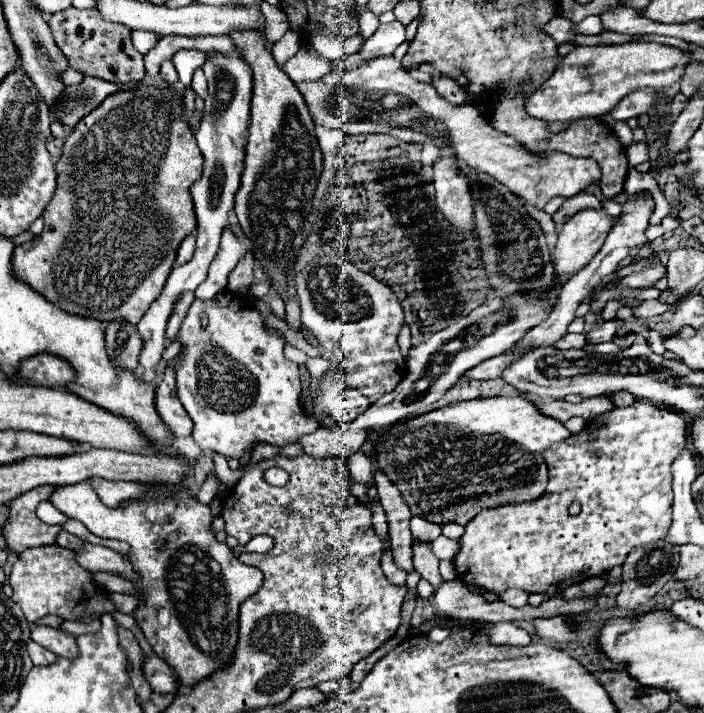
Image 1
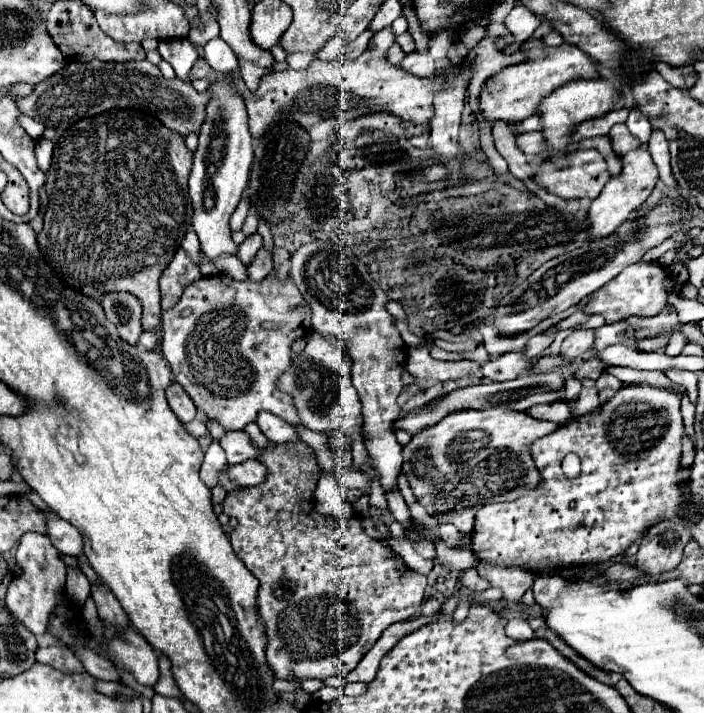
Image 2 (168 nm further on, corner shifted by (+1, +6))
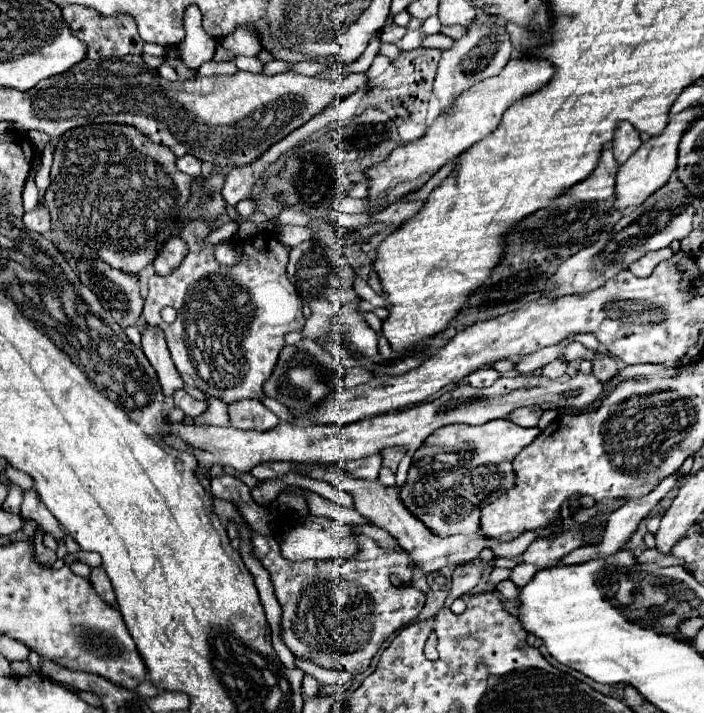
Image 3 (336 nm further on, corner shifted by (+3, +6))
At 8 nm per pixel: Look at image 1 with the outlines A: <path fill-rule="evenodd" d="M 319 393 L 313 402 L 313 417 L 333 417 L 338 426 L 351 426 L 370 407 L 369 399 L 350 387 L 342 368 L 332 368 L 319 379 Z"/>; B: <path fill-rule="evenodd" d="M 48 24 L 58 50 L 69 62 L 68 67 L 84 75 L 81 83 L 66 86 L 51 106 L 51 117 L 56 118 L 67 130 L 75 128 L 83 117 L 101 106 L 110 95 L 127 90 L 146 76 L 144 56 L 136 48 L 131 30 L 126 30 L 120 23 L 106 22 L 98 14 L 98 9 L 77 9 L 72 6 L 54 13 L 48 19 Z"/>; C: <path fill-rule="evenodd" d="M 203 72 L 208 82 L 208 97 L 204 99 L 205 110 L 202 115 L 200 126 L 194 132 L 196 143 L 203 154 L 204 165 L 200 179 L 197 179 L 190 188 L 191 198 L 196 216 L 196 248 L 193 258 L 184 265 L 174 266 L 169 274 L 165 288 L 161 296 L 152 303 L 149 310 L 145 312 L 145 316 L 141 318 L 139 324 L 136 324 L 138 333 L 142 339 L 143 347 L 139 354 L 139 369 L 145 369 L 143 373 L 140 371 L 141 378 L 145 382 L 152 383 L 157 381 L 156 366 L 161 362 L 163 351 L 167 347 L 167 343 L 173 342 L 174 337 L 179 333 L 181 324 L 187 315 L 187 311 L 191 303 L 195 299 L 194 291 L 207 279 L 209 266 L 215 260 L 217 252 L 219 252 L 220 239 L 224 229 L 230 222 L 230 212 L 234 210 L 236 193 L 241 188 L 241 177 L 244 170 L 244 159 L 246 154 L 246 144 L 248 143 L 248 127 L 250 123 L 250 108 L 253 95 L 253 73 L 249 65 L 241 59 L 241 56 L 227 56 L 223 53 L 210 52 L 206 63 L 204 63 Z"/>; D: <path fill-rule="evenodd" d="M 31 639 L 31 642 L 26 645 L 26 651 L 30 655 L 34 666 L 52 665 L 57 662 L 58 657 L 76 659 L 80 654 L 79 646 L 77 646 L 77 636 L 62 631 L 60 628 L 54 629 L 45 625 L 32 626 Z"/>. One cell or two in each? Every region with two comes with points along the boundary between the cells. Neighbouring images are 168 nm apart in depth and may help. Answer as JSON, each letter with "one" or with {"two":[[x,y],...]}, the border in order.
{"A":"one","B":{"two":[[84,76],[86,74],[98,76],[125,84],[128,87]]},"C":{"two":[[193,292],[190,290],[185,291],[174,301],[165,327],[165,339],[167,342]]},"D":{"two":[[31,640],[51,650],[58,656]]}}

